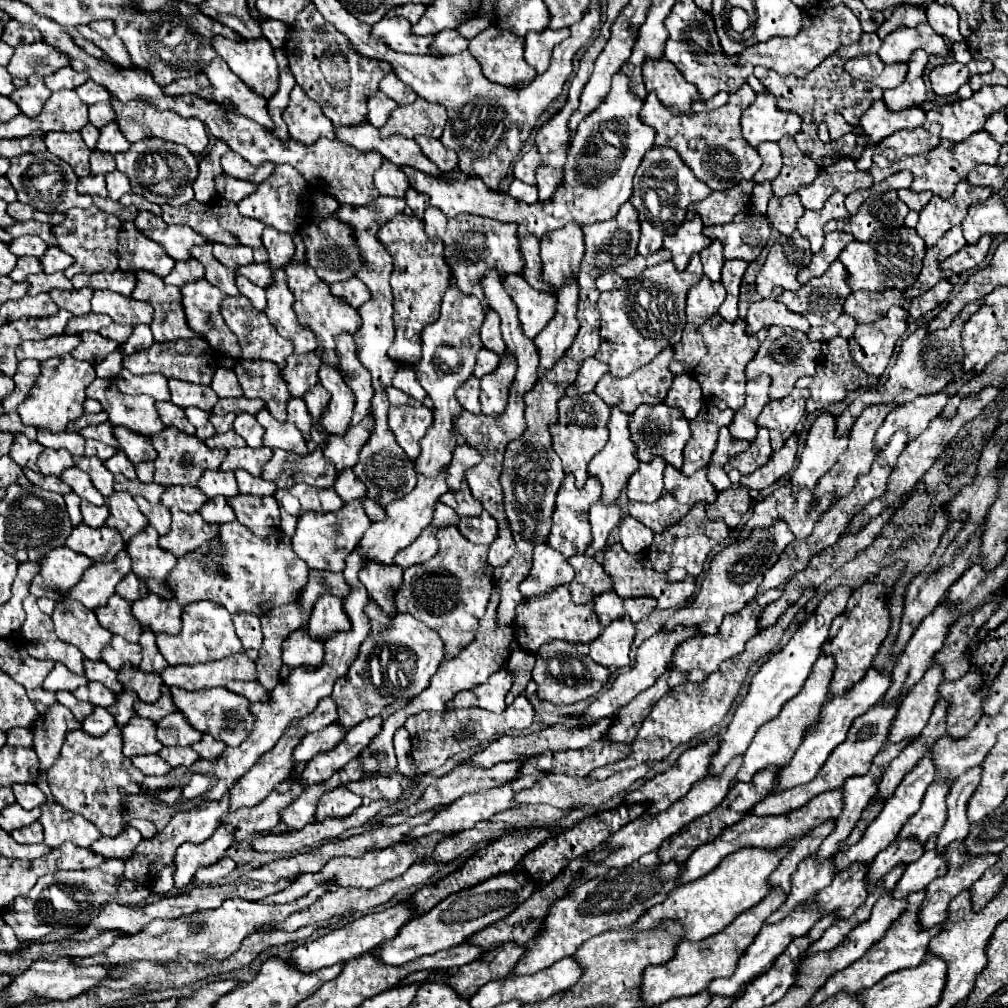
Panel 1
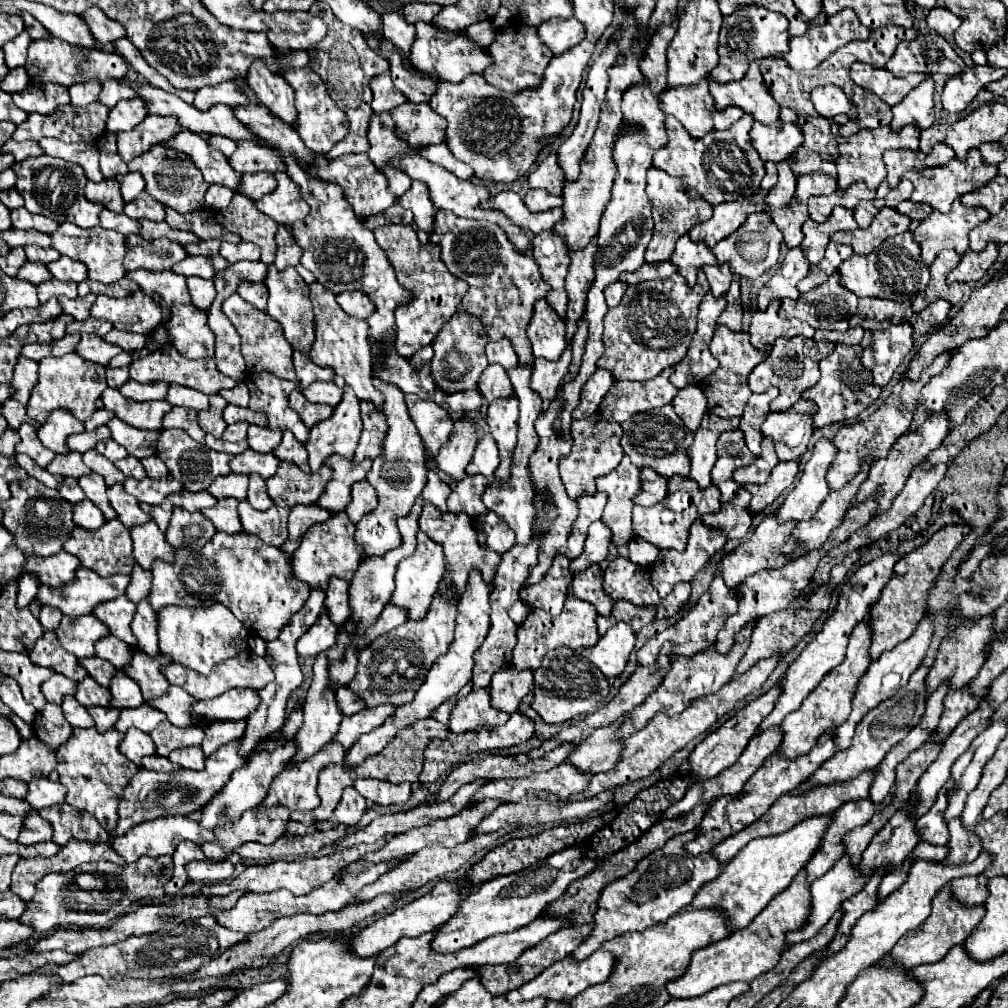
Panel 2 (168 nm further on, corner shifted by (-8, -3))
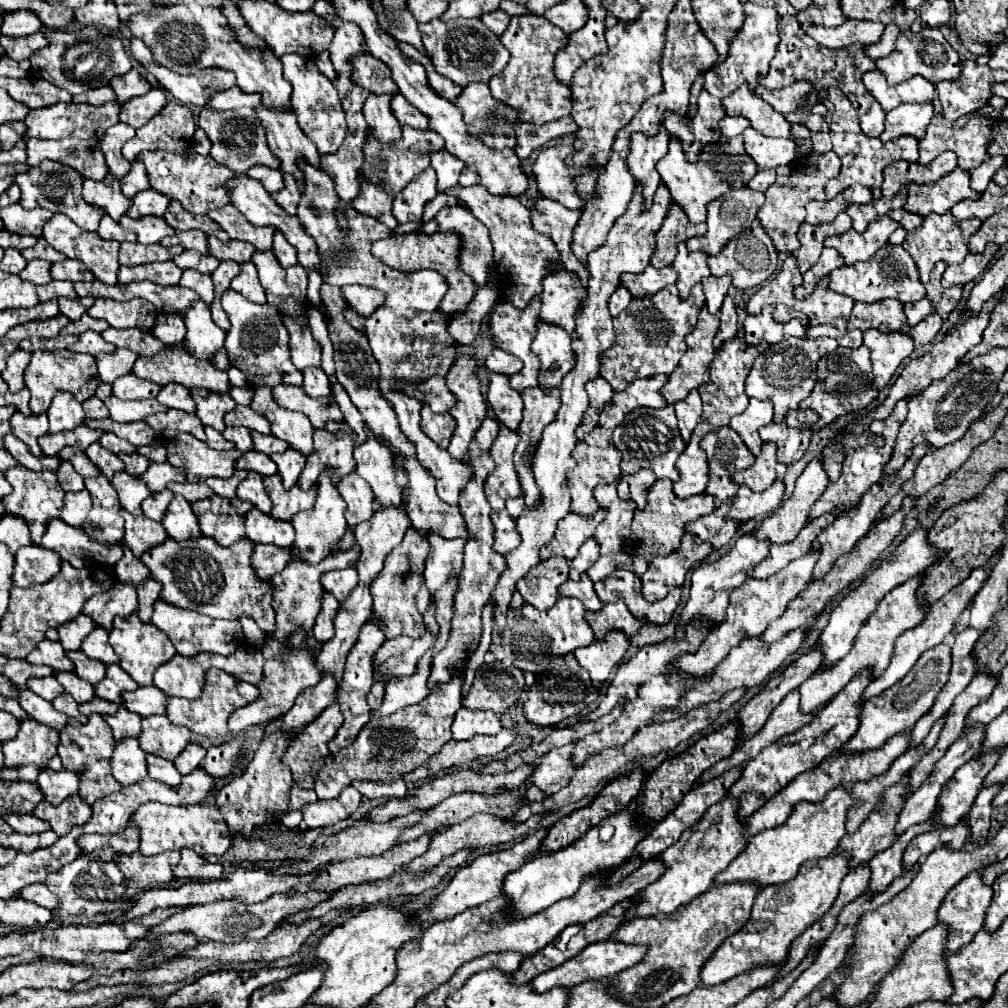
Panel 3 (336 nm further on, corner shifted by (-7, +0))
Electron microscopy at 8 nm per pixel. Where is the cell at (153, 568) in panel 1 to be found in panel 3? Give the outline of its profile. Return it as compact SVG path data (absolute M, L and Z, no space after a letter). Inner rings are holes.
M122 510L122 516L126 520L126 534L124 534L124 544L134 552L136 558L142 556L148 548L154 548L156 544L162 544L168 534L164 532L164 526L160 522L148 520L148 518L136 518L128 516L128 512Z

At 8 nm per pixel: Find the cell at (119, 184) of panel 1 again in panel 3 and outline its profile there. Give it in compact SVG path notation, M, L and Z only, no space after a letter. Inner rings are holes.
M138 160L132 162L132 170L120 180L120 184L122 184L122 194L124 194L126 198L132 198L132 196L136 196L138 192L148 190L150 184L148 184L148 176L146 176L144 164L138 162Z

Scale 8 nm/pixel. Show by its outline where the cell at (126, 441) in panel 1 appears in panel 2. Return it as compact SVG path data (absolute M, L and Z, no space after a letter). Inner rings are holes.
M113 417L107 427L111 429L111 439L115 439L121 447L127 449L129 455L137 459L145 459L155 455L155 441L157 441L157 431L141 431L135 427L129 427L127 423L121 423L121 419Z

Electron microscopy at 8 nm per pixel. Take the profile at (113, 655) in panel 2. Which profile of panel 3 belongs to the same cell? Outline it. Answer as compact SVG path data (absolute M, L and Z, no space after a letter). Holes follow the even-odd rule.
M96 626L82 642L82 648L80 648L86 656L94 658L94 660L100 660L102 664L118 664L116 660L116 652L112 652L112 646L108 644L108 632L100 626Z

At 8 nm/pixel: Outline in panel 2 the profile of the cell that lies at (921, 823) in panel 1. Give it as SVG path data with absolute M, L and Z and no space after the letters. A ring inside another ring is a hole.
M993 723L977 739L973 739L969 749L953 763L951 767L953 787L947 791L949 805L945 809L945 821L951 821L961 815L969 791L977 787L983 765L993 755L993 751L997 749L997 743L1005 737L1005 733L1007 733L1005 723Z

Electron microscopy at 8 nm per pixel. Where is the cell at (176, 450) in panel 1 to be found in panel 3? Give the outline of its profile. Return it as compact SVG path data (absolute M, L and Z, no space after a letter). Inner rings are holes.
M180 434L176 436L176 440L168 440L166 448L168 448L168 462L182 468L188 480L192 482L200 482L210 476L218 478L232 476L234 462L242 456L242 452L236 450L228 452L212 450L204 442L188 434Z

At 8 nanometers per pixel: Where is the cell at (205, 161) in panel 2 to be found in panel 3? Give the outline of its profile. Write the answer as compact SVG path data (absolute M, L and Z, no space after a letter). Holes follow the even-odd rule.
M236 176L236 180L232 180L232 184L228 184L228 188L232 188L232 204L256 226L274 226L276 230L280 230L284 234L284 238L298 250L298 264L304 266L306 272L322 272L324 270L324 264L320 260L320 254L318 254L318 248L316 248L316 242L312 240L312 236L306 234L304 226L300 224L300 220L296 216L290 216L288 212L284 212L274 200L272 196L264 190L264 186L248 176Z

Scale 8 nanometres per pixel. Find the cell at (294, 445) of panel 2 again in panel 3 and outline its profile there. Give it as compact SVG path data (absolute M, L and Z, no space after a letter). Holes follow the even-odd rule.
M290 448L290 452L272 454L270 458L272 458L272 460L276 462L276 466L278 466L278 476L282 478L284 490L290 490L290 488L298 482L300 472L302 472L302 468L304 468L304 464L306 464L304 454L292 452L292 448Z

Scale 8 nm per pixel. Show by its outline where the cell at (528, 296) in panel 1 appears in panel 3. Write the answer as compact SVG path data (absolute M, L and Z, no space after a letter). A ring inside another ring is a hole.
M538 324L538 336L532 342L532 352L540 358L538 384L544 392L560 388L562 378L576 366L576 356L570 346L572 338L558 326Z

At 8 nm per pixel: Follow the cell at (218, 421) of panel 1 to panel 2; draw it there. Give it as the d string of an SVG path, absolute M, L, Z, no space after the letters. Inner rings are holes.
M235 423L235 425L227 425L225 433L223 433L223 439L227 441L243 441L245 439L245 433L247 431L247 423ZM241 425L241 429L239 429Z

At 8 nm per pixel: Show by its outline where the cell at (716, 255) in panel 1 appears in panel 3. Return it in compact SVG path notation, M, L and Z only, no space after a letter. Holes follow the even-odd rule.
M710 276L710 278L702 280L702 290L704 290L704 296L706 296L706 308L708 308L710 314L718 314L722 300L728 294L728 288L730 288L728 276L720 276L720 278Z

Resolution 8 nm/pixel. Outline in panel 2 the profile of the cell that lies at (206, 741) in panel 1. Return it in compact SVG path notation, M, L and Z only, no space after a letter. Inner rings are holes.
M217 721L209 727L205 727L205 739L201 743L203 753L209 757L219 747L229 743L231 739L239 739L245 733L245 723L233 723L233 721Z

